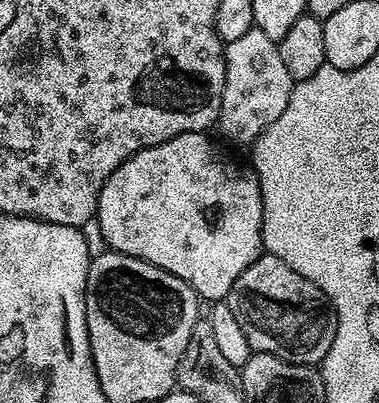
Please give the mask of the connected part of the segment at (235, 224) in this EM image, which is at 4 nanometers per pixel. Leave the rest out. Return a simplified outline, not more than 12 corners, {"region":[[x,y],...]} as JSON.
{"region":[[204,131],[107,177],[108,250],[221,301],[262,254],[256,171]]}

